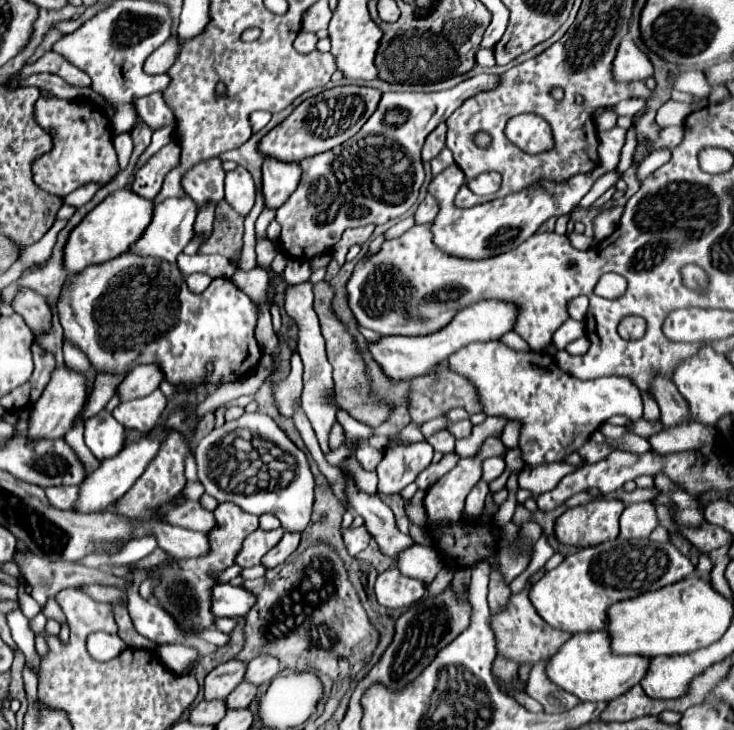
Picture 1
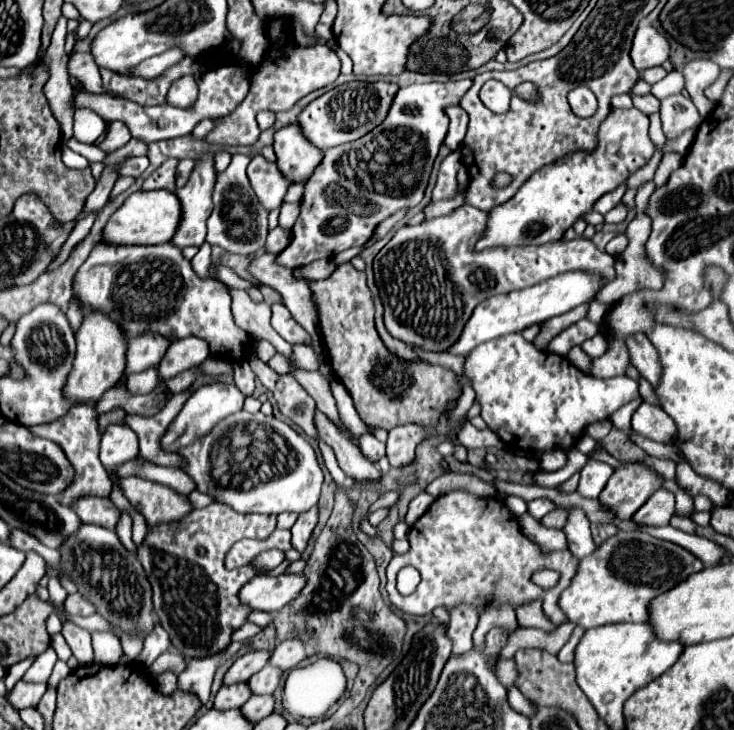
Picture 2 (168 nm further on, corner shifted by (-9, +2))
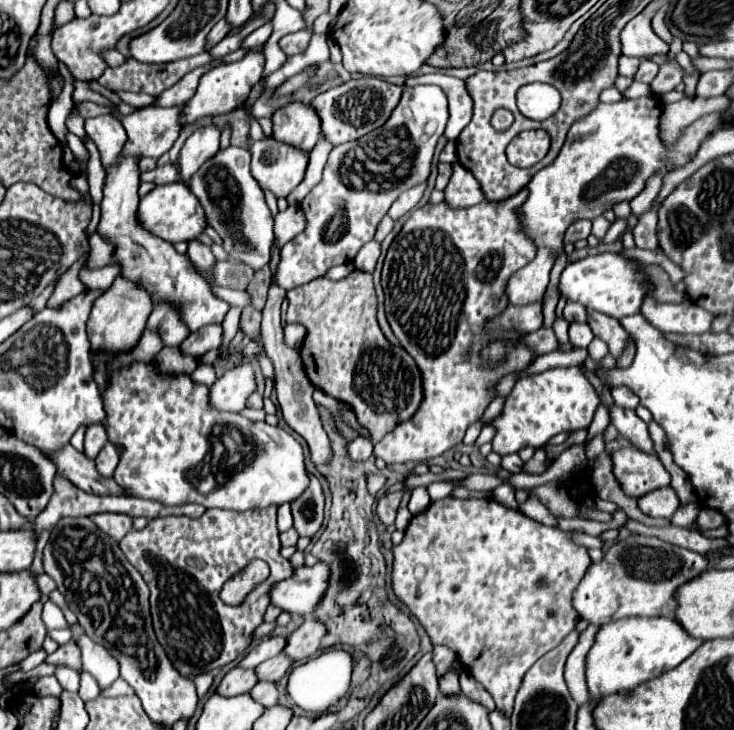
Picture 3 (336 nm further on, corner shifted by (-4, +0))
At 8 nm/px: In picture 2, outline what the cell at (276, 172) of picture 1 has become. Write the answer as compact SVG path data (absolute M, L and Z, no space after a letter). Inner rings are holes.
M298 123L276 131L274 153L276 163L280 163L280 171L284 171L292 183L308 179L324 157L324 153L304 137Z

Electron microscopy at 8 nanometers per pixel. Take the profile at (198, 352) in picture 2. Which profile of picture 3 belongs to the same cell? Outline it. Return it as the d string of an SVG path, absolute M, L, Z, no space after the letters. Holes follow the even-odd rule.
M207 325L195 333L189 333L189 337L179 345L183 355L201 357L203 353L217 349L221 345L221 325Z

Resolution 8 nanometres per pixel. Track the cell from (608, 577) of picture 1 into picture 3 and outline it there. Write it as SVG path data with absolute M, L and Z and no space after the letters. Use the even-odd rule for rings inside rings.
M629 535L615 541L603 559L591 563L579 587L573 593L573 607L581 619L593 625L605 625L623 617L673 617L673 593L679 585L697 577L709 567L709 561L689 549L671 545L657 537Z

